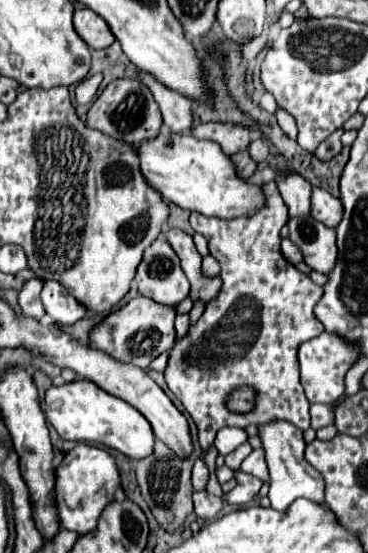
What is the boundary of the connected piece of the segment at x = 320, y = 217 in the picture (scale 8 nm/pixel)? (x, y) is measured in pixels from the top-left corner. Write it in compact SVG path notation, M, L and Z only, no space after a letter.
M313 189L311 193L311 215L327 227L337 227L341 221L341 201L325 189Z

